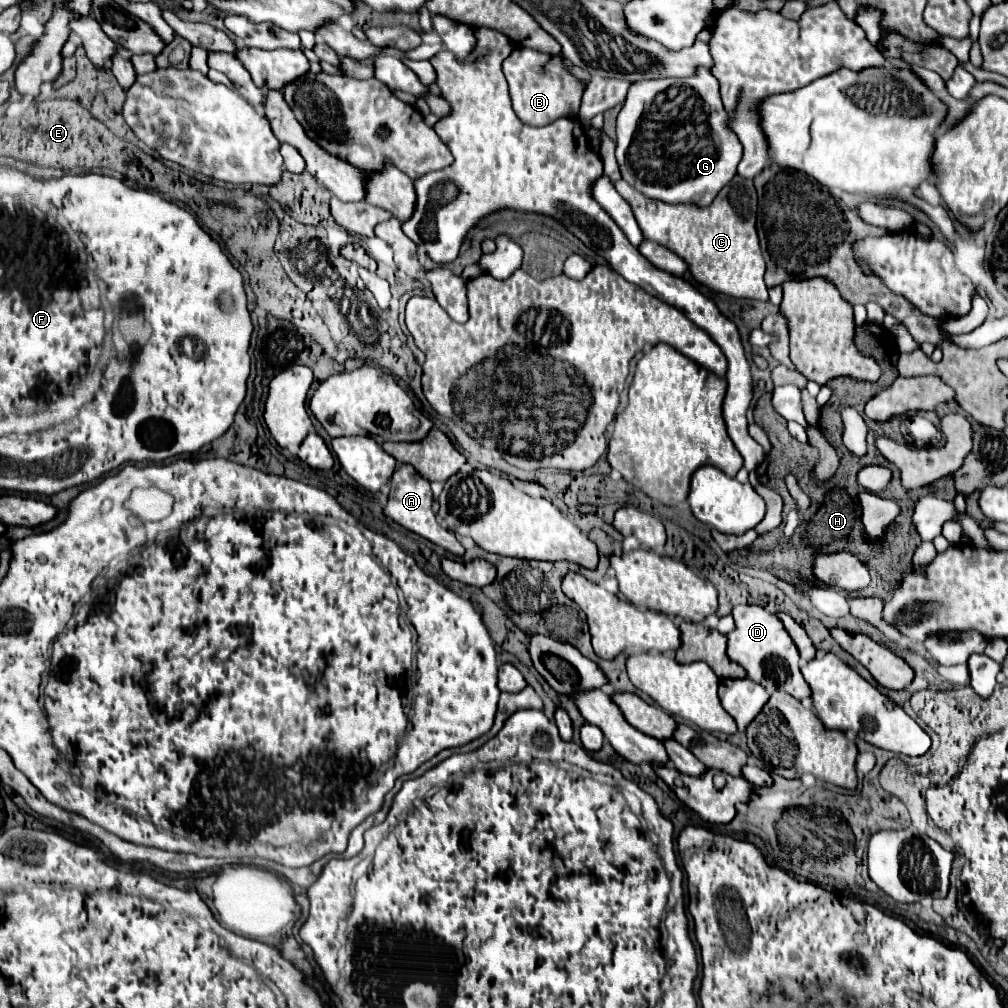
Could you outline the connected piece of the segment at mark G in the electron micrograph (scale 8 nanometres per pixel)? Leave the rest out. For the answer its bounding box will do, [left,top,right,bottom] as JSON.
[616,68,742,206]

